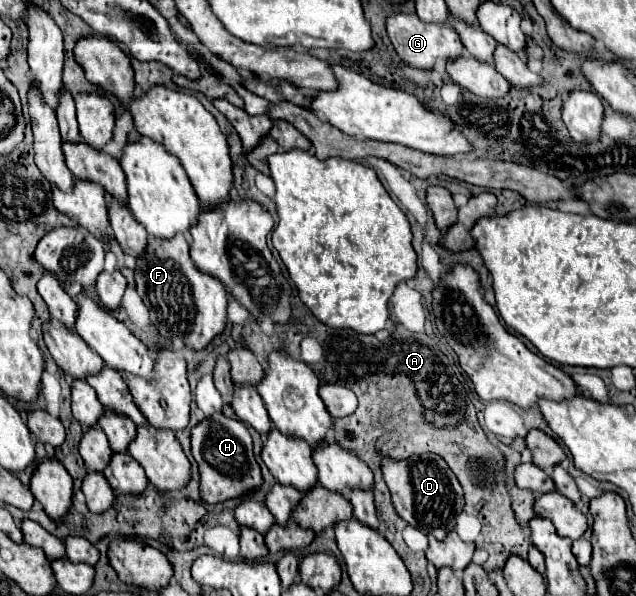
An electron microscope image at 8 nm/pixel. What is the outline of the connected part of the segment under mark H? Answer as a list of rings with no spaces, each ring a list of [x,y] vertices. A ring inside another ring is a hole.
[[[217,413],[191,429],[191,453],[201,473],[201,499],[209,505],[241,497],[263,485],[261,467],[253,455],[253,439],[243,423]]]

